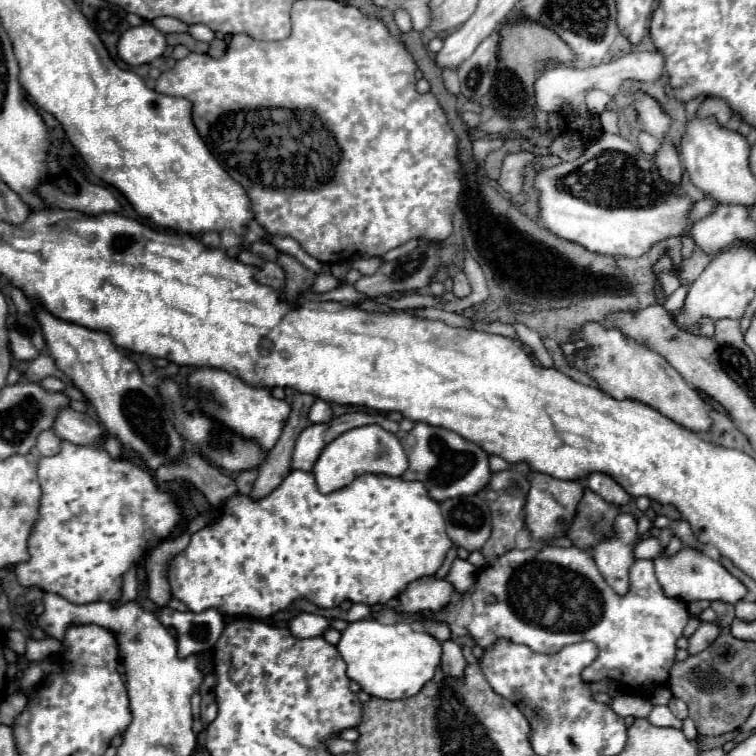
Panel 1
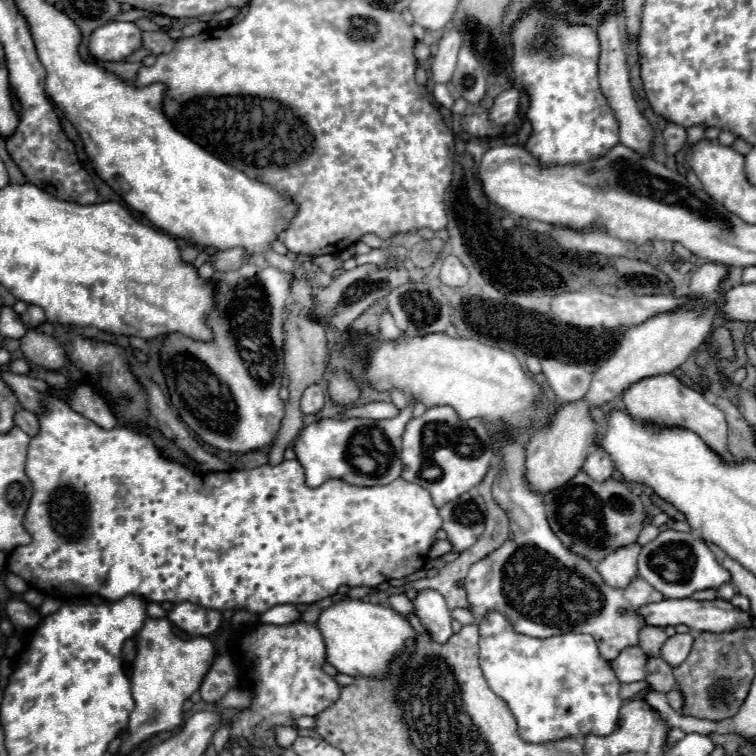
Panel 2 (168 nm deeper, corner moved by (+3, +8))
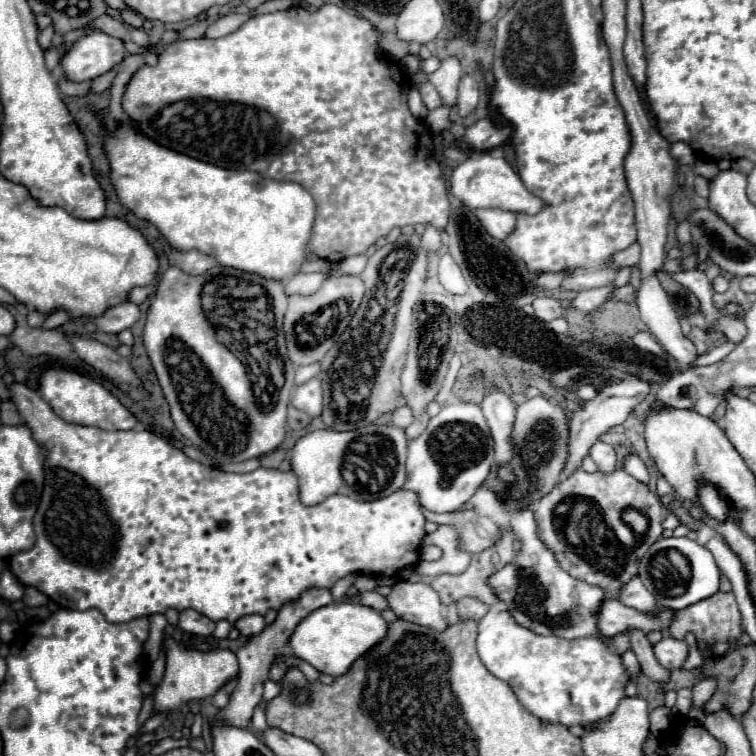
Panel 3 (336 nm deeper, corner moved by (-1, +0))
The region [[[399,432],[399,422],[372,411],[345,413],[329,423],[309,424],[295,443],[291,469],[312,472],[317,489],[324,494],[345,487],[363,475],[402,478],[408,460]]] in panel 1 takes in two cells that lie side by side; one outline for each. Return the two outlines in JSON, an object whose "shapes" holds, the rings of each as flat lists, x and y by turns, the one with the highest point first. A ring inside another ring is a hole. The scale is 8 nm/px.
{"shapes":[[[355,411,332,418,329,423,309,424,299,435,291,456,291,469,312,472,320,451,345,431,376,424,390,433,399,434,399,422,388,418,386,414,372,411]],[[371,424,355,427,355,429,345,431,339,437,332,439,331,443,324,447,323,451,320,451,319,458,315,460,315,465,312,467,312,474,317,489,326,494,345,487,363,475,402,478,407,469,408,460,400,443,400,435,390,433,379,425]]]}

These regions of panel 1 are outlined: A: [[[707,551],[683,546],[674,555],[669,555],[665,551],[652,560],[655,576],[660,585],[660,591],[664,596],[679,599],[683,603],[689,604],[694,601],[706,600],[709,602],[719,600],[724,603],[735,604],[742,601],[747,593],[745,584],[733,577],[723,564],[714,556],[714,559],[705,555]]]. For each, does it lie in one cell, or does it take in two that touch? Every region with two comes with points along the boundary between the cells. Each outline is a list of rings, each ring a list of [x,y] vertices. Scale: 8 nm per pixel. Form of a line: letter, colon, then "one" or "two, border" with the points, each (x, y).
A: one

